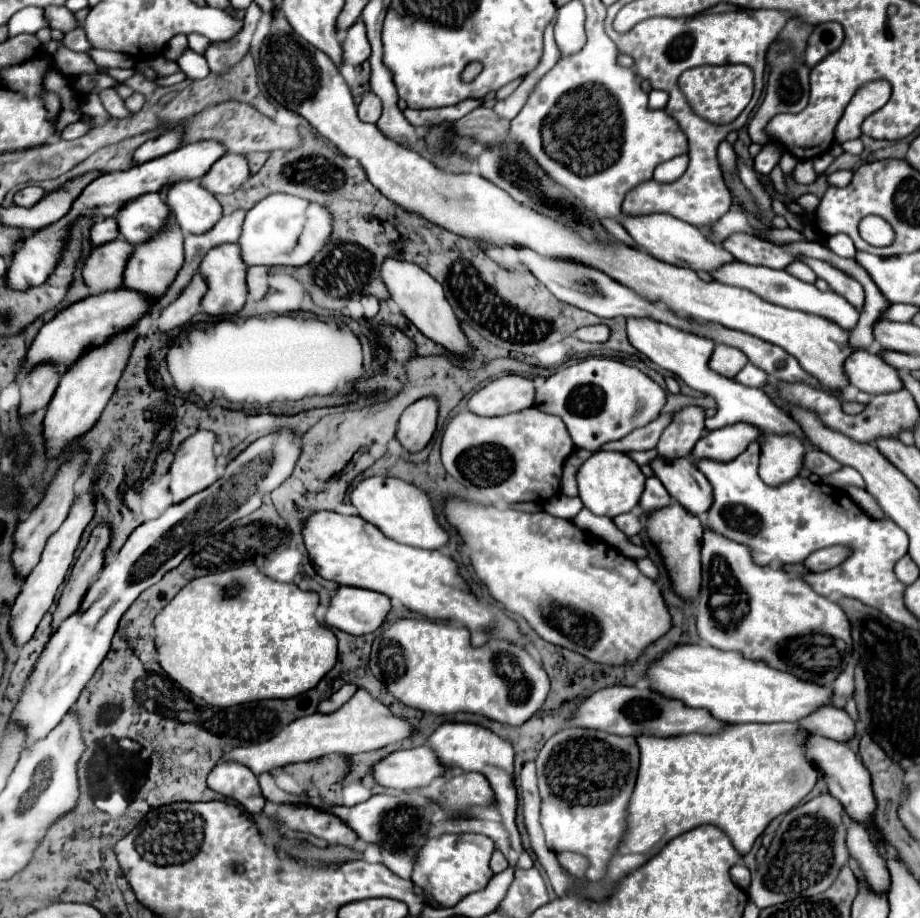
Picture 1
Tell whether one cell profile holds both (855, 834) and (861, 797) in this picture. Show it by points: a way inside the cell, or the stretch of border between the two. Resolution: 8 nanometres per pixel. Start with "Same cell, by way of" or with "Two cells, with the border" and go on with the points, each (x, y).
Two cells, with the border (845, 811), (854, 820), (865, 824), (869, 828), (871, 835), (876, 839)

